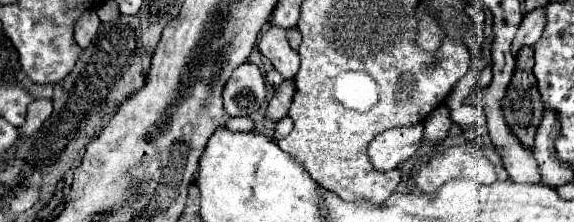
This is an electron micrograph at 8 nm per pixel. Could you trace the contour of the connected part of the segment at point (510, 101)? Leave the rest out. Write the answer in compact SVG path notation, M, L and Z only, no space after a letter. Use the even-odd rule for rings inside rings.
M523 46L515 60L515 72L511 78L511 88L507 88L507 100L503 100L503 112L515 136L525 148L529 148L533 144L543 106L533 74L533 46Z

